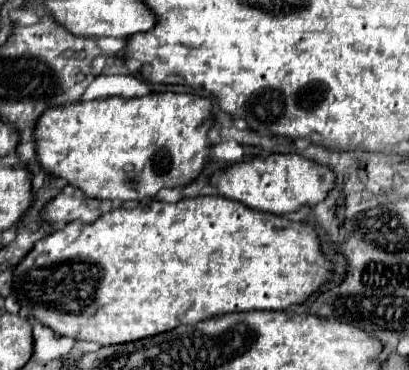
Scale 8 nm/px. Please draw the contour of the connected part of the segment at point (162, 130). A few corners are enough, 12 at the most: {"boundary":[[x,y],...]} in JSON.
{"boundary":[[191,93],[55,107],[39,163],[93,199],[141,201],[209,161]]}

